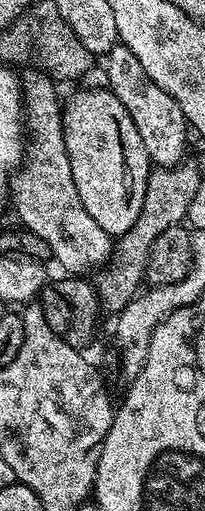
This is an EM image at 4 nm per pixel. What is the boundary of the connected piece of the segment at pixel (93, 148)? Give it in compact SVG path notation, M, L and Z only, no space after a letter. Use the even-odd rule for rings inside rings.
M107 87L101 89L84 89L72 98L63 102L64 138L66 139L66 155L70 155L70 172L74 174L74 187L78 187L78 199L82 199L82 207L86 207L90 219L102 227L108 236L118 239L142 215L142 199L146 199L146 187L150 162L146 155L146 147L142 143L142 135L130 117L130 111L120 102L118 95Z

